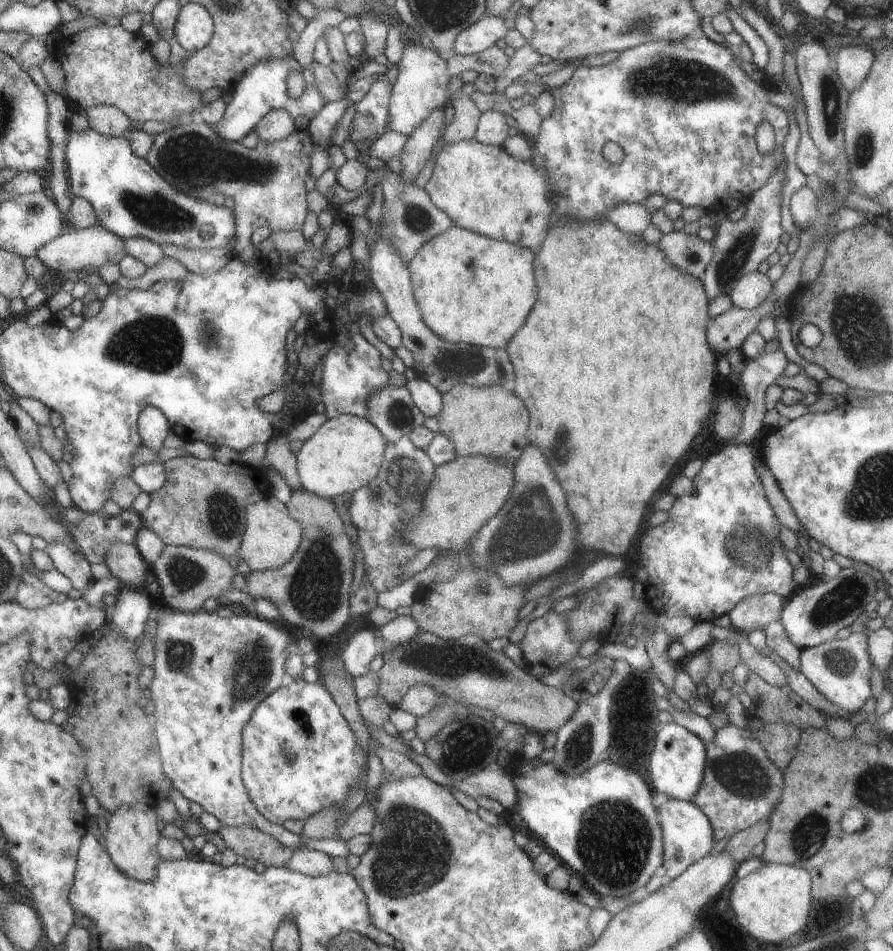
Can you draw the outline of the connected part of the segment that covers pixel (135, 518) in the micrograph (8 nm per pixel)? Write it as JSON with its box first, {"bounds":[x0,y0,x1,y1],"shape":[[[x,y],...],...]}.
{"bounds":[61,507,140,564],"shape":[[[69,507],[61,514],[61,520],[69,536],[78,546],[80,554],[90,564],[100,564],[105,560],[105,552],[111,548],[113,542],[117,544],[133,544],[140,528],[140,518],[133,510],[123,510],[116,516],[103,516],[101,512],[87,513],[76,507]]]}

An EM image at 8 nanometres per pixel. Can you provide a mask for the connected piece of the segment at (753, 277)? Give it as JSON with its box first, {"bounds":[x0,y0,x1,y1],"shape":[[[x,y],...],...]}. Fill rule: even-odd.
{"bounds":[727,272,773,309],"shape":[[[749,272],[737,279],[727,295],[736,308],[761,309],[767,296],[773,292],[772,286],[765,273]]]}

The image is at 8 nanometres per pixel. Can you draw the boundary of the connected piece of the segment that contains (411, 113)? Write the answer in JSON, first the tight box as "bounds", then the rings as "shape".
{"bounds":[387,42,449,137],"shape":[[[419,42],[403,43],[401,58],[397,62],[397,78],[393,82],[387,102],[387,131],[400,133],[406,137],[419,126],[425,116],[449,103],[446,61],[436,51],[424,48]]]}

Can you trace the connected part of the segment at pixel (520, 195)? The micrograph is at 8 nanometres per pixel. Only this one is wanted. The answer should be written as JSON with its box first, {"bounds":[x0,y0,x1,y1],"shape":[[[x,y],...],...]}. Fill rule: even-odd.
{"bounds":[423,139,554,251],"shape":[[[464,139],[442,147],[423,189],[433,206],[447,214],[454,226],[534,251],[543,242],[546,231],[553,223],[551,214],[554,202],[547,194],[547,174],[543,174],[539,168],[533,168],[529,161],[513,160],[501,146],[485,146],[473,139]]]}

